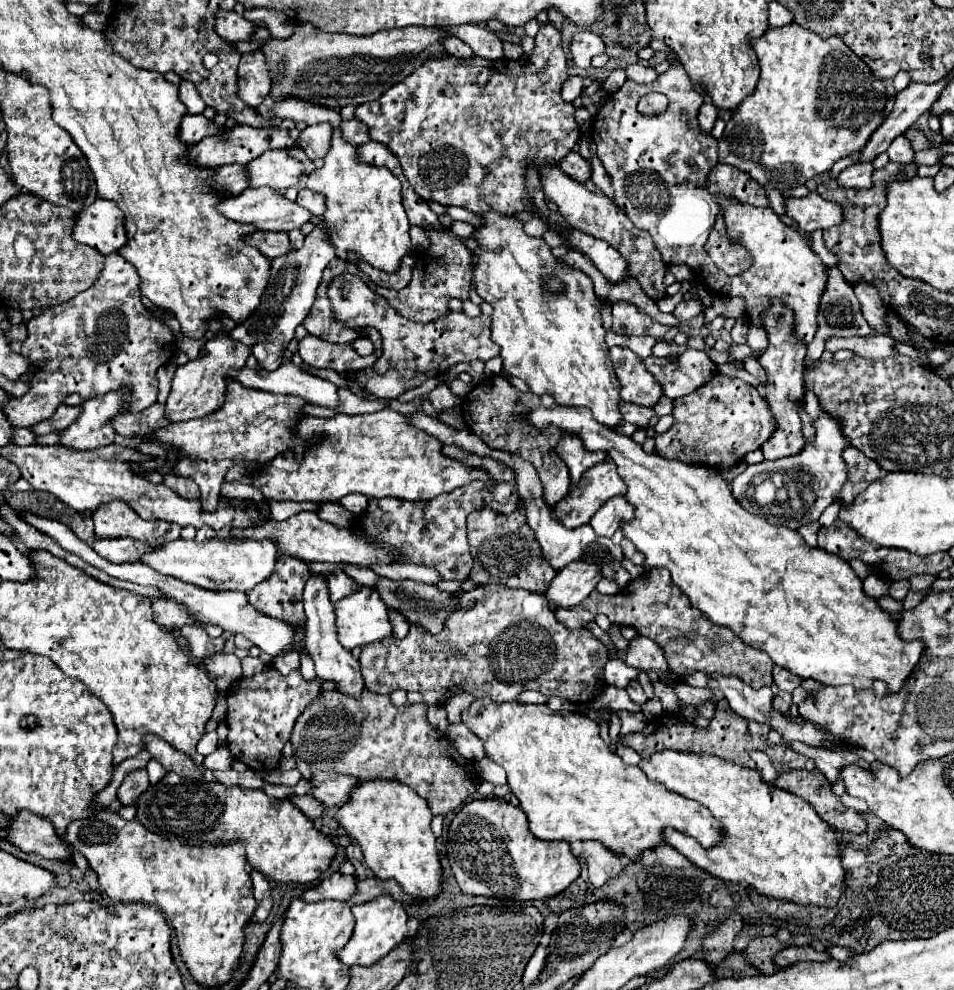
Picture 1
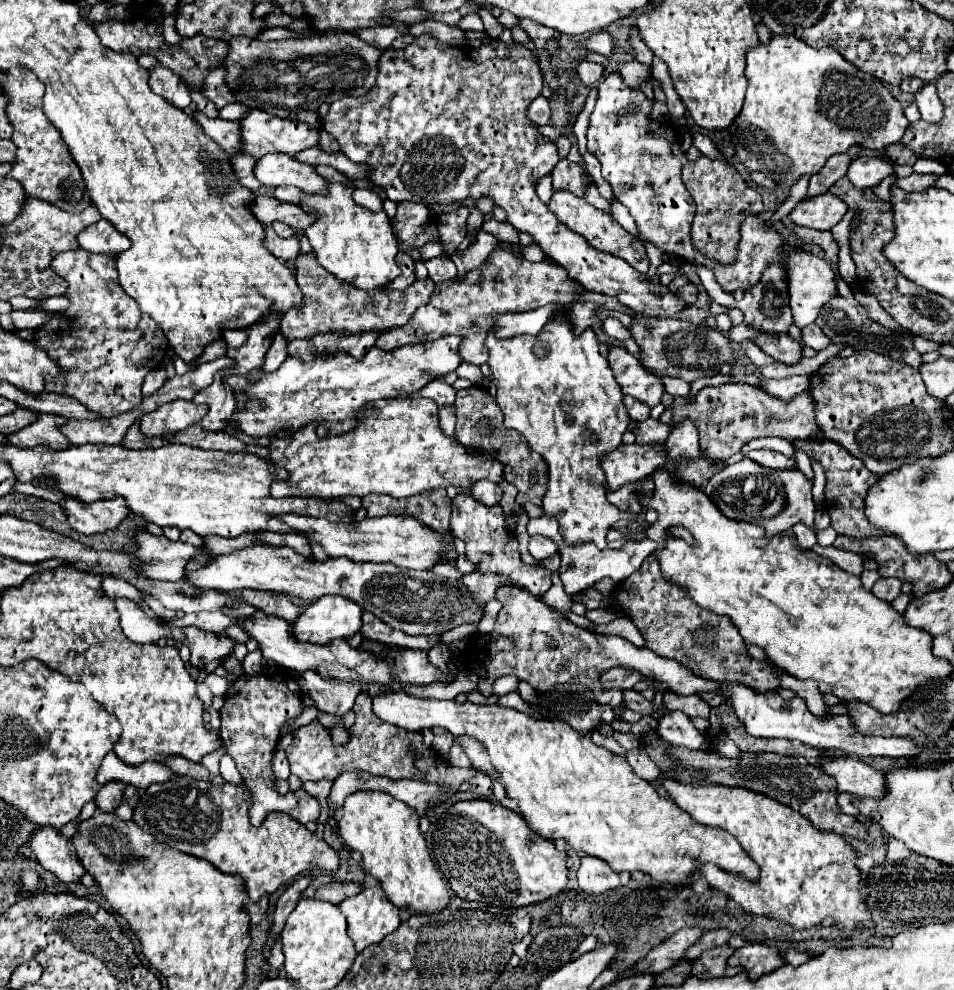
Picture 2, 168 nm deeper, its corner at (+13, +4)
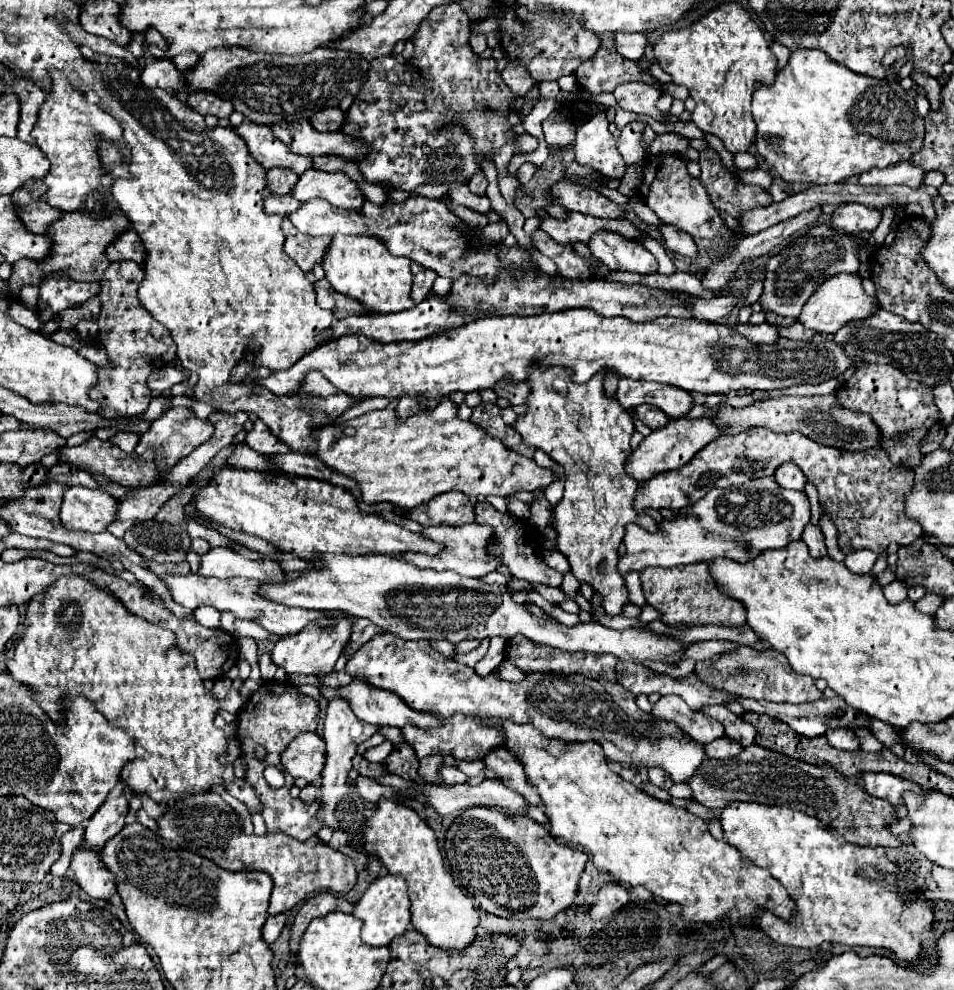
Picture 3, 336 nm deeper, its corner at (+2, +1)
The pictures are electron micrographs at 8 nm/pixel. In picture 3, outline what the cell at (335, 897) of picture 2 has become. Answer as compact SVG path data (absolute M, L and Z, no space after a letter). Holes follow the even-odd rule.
M320 893L320 895L314 895L312 899L308 899L302 909L298 911L296 919L294 919L294 925L292 925L292 937L290 937L290 953L294 957L294 965L300 965L298 961L298 949L300 949L300 939L308 927L308 923L316 917L326 917L328 913L332 911L342 911L342 913L352 913L354 905L348 903L346 899L342 897L336 897L332 893Z

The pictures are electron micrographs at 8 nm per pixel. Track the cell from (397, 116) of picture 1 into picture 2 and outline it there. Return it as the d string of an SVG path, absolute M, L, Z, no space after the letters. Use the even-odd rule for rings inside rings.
M425 34L415 38L415 42L403 50L387 48L381 56L381 76L377 76L377 84L361 98L341 98L339 102L333 102L329 114L323 118L323 130L337 138L341 152L345 152L349 160L365 162L373 168L373 182L381 186L393 202L463 204L467 198L479 200L489 196L495 206L507 212L507 220L517 232L531 234L541 250L559 262L559 266L563 266L583 288L615 296L621 304L643 316L675 316L683 310L683 302L677 300L667 286L641 276L625 260L593 248L581 234L571 232L563 222L559 222L557 216L553 216L553 212L549 212L549 208L537 198L537 180L551 174L559 162L557 146L545 138L539 132L539 126L527 116L529 102L533 102L541 90L543 74L537 58L519 42L505 44L493 40L477 50L465 50L439 44L435 38Z

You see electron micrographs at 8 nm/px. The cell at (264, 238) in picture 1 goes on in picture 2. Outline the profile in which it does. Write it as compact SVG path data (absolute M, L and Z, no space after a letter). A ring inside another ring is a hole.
M265 226L265 238L263 238L265 248L279 260L287 260L287 262L295 262L297 254L299 254L299 242L295 236L291 238L279 238L271 226Z

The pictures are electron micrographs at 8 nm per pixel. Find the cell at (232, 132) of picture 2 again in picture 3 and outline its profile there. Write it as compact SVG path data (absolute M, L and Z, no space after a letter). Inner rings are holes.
M244 121L240 127L236 127L236 131L246 141L252 157L264 169L282 167L282 169L290 169L290 171L302 175L306 169L312 167L312 159L302 157L302 155L292 155L292 151L288 151L288 147L284 147L284 143L280 143L272 135L270 127L260 127L256 123Z

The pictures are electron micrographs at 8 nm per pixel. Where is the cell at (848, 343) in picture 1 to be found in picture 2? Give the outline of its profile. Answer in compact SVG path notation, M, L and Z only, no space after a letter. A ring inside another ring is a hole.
M815 324L803 328L801 332L803 332L803 344L809 346L809 348L823 350L823 348L827 348L829 344L833 344L833 342L829 340L829 336L825 336L825 334L821 332L821 328L817 328Z

